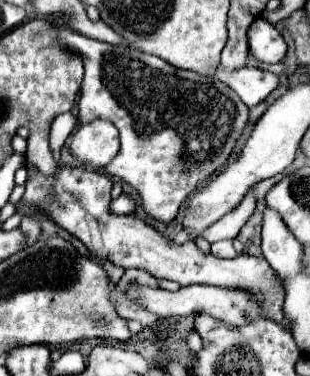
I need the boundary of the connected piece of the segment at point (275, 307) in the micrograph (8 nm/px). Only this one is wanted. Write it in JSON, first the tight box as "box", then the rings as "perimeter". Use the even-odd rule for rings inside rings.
{"box":[23,164,291,330],"perimeter":[[[59,164],[59,170],[55,176],[51,178],[43,174],[29,176],[25,186],[27,190],[25,190],[23,202],[51,216],[59,226],[63,226],[67,232],[77,236],[95,256],[109,258],[113,264],[123,268],[143,268],[155,278],[175,280],[181,286],[209,284],[209,286],[247,290],[251,296],[255,296],[255,300],[259,302],[267,318],[291,330],[291,322],[287,322],[287,316],[283,314],[283,298],[285,298],[283,280],[279,280],[279,276],[275,274],[275,270],[271,270],[265,258],[257,258],[243,252],[231,260],[221,260],[221,258],[215,258],[213,254],[201,252],[195,246],[195,242],[185,242],[181,246],[173,244],[171,240],[161,236],[153,226],[145,224],[133,214],[129,216],[111,214],[109,204],[111,204],[113,180],[93,170]]]}

